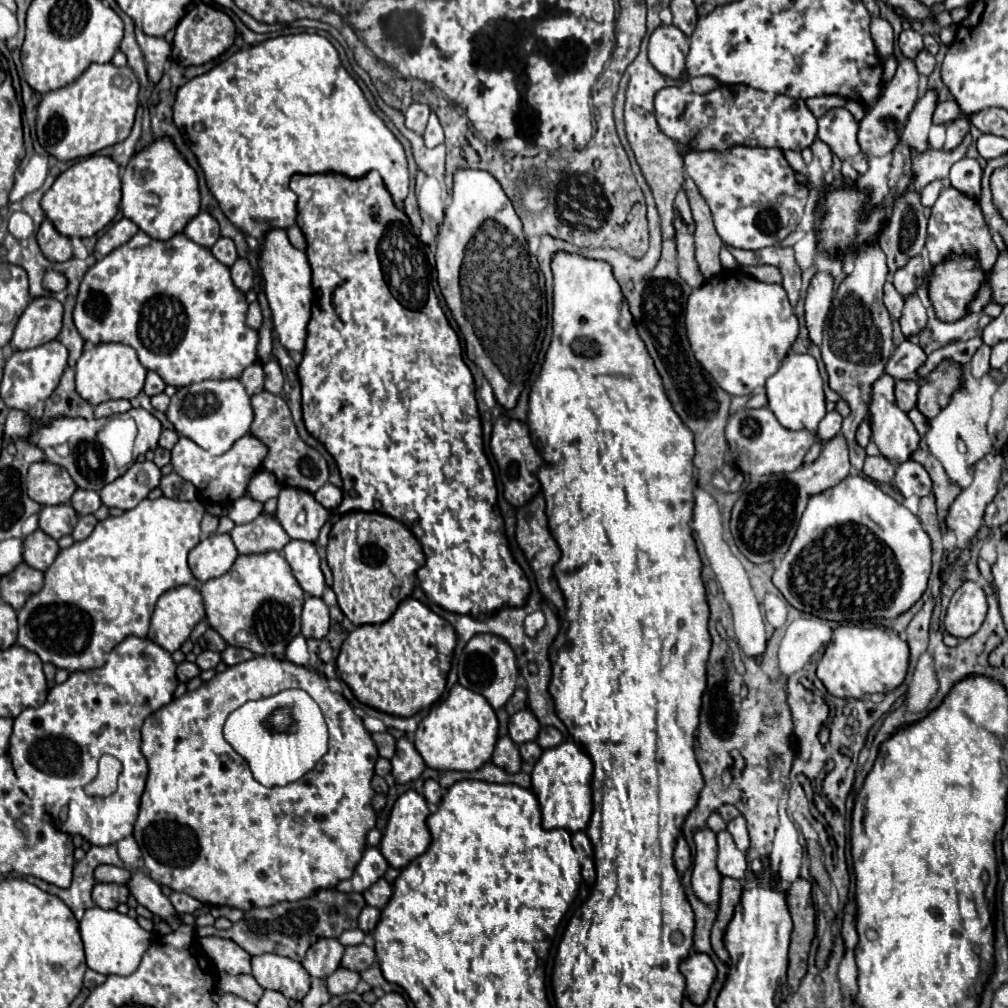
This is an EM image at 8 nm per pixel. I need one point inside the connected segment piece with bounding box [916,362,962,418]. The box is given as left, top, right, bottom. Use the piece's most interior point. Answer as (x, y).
(934, 392)

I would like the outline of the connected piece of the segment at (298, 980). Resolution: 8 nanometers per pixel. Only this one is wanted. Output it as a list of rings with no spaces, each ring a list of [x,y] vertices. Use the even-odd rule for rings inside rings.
[[[278,954],[252,958],[252,976],[266,990],[282,992],[290,1000],[302,1000],[310,990],[310,976],[300,962]]]

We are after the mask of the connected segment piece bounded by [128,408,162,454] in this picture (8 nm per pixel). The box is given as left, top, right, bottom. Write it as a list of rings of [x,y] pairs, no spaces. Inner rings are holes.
[[[132,408],[128,412],[128,418],[134,418],[136,424],[140,424],[140,454],[146,454],[148,450],[154,450],[162,432],[162,426],[158,418],[154,418],[144,408]]]

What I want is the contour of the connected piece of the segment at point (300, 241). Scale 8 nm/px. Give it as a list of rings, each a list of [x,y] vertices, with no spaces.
[[[296,224],[290,226],[286,232],[288,232],[288,240],[290,240],[290,244],[292,244],[294,248],[298,248],[298,250],[304,250],[304,248],[306,248],[304,234],[302,234],[302,230],[300,230]]]

